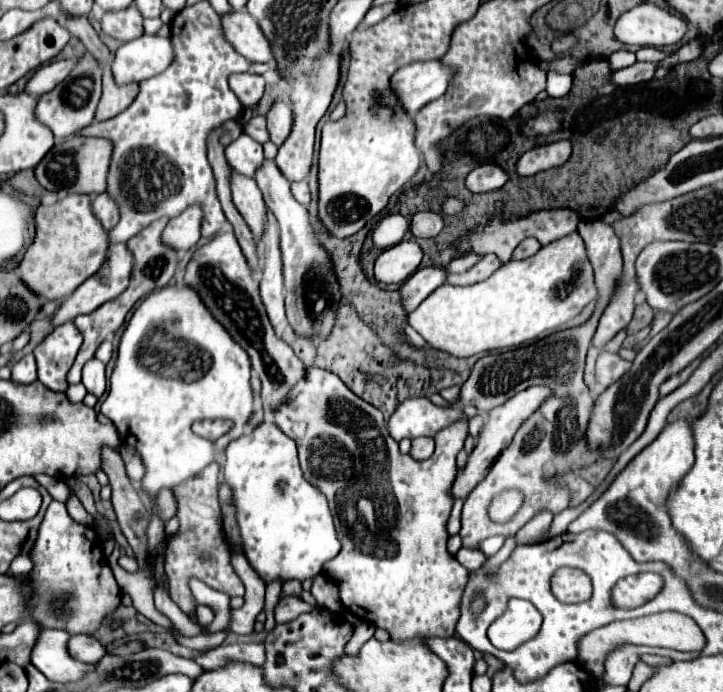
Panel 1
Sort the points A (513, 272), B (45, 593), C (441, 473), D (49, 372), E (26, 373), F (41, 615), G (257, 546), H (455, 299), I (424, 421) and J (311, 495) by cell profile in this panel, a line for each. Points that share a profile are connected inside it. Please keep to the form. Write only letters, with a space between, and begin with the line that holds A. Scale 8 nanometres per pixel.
A H
B F
C
D
E
G J
I

